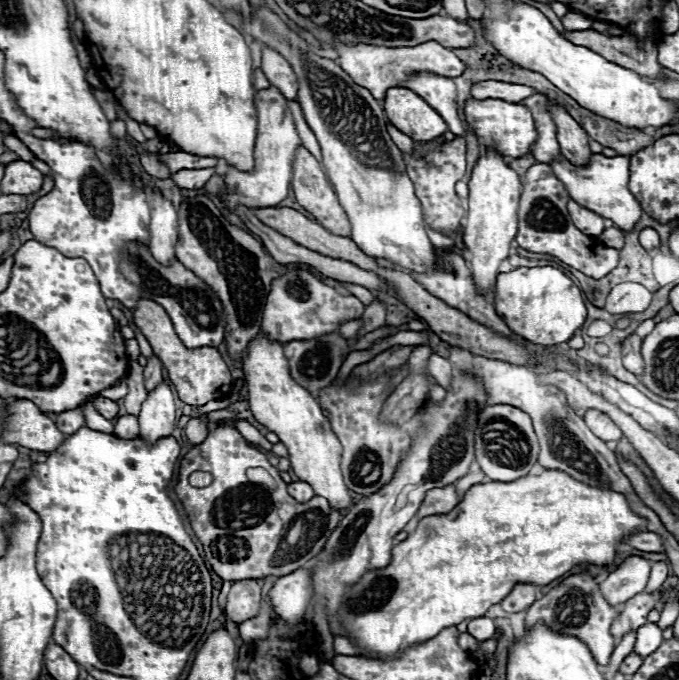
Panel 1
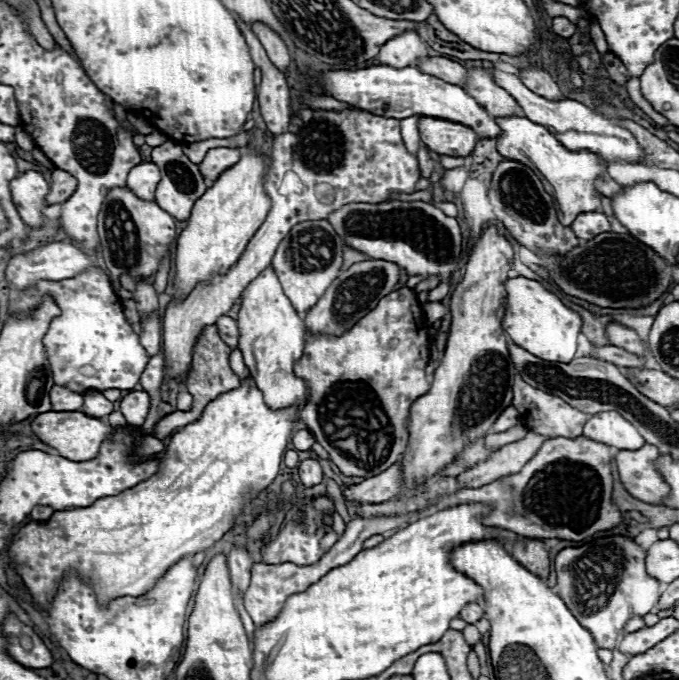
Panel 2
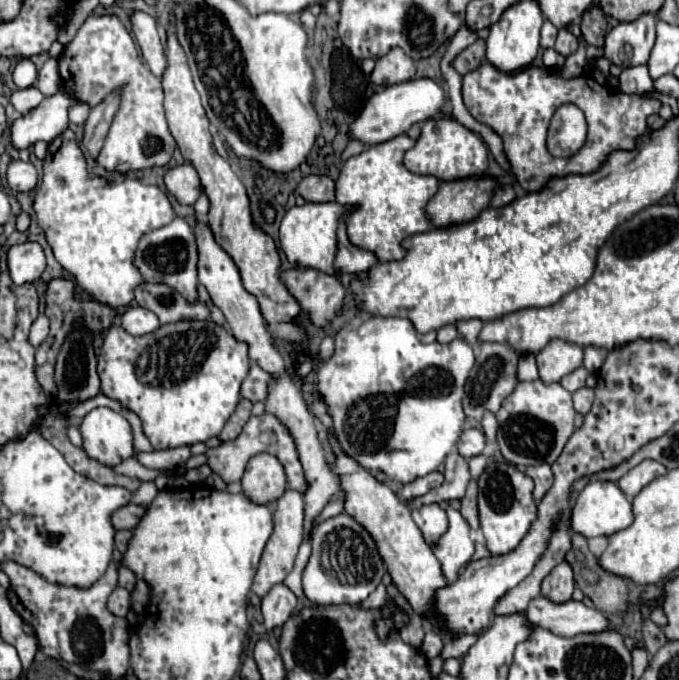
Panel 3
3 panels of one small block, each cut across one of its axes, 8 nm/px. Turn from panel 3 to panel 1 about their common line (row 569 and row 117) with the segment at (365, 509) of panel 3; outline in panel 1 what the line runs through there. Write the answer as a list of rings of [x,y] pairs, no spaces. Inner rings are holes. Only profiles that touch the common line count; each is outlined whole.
[[[390,88],[384,112],[400,132],[416,142],[430,142],[448,130],[438,112],[408,88]]]

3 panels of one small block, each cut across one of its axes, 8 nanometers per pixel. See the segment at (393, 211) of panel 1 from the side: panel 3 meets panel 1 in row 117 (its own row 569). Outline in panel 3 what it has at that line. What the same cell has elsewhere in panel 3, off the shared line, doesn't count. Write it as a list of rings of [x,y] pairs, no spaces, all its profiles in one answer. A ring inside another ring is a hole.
[[[338,514],[316,526],[312,534],[312,556],[302,576],[306,598],[316,606],[358,604],[382,582],[384,564],[372,536],[348,514]]]

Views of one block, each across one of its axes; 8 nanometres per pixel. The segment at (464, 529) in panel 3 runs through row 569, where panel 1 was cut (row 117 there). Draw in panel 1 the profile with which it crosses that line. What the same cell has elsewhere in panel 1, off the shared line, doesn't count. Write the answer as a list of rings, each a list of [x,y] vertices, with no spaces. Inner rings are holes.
[[[418,72],[408,82],[404,82],[404,86],[414,90],[418,96],[422,96],[446,120],[448,130],[454,136],[464,136],[464,122],[462,122],[458,100],[456,100],[458,92],[452,78]]]

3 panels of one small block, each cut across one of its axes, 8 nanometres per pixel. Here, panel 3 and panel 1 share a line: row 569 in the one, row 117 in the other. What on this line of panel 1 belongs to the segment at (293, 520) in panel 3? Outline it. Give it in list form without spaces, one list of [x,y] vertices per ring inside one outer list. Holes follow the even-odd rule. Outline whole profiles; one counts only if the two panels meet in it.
[[[270,86],[266,90],[256,92],[256,110],[258,110],[258,136],[256,136],[256,148],[254,148],[254,172],[250,174],[250,172],[240,172],[236,168],[228,168],[228,172],[226,172],[228,192],[224,194],[224,206],[228,210],[232,210],[238,204],[244,204],[248,208],[270,208],[270,206],[278,206],[288,196],[288,186],[292,180],[294,152],[302,146],[302,140],[292,122],[288,100],[278,92],[278,88]]]

